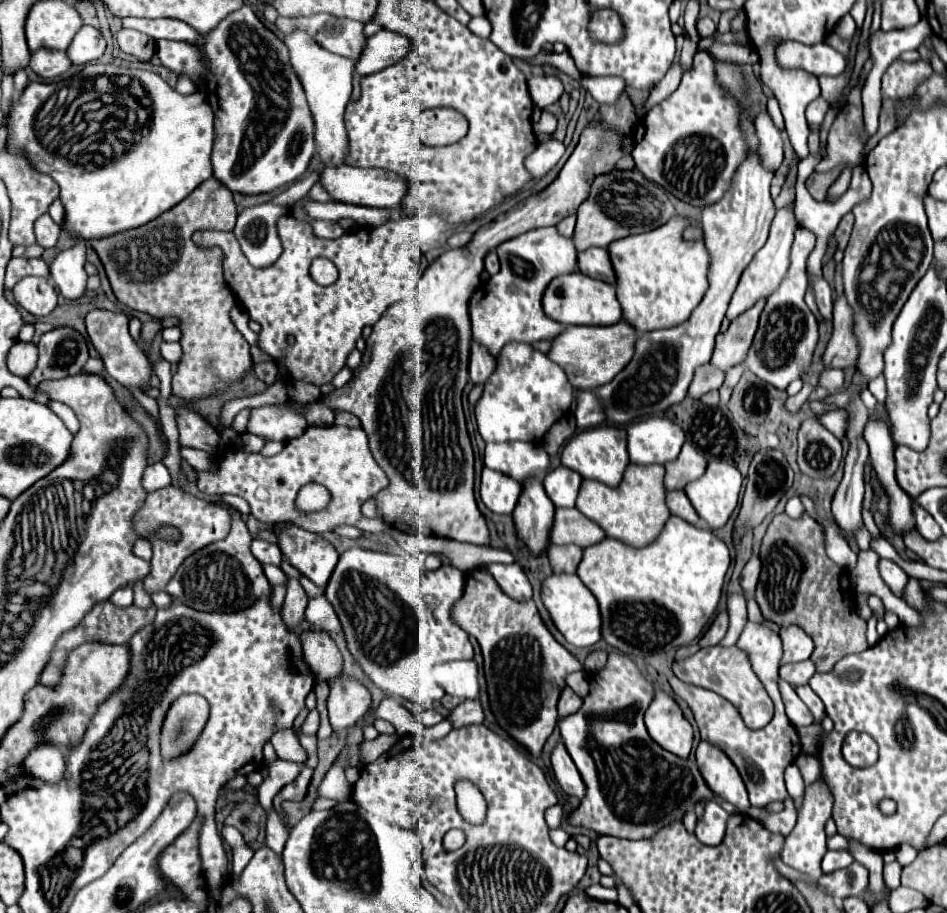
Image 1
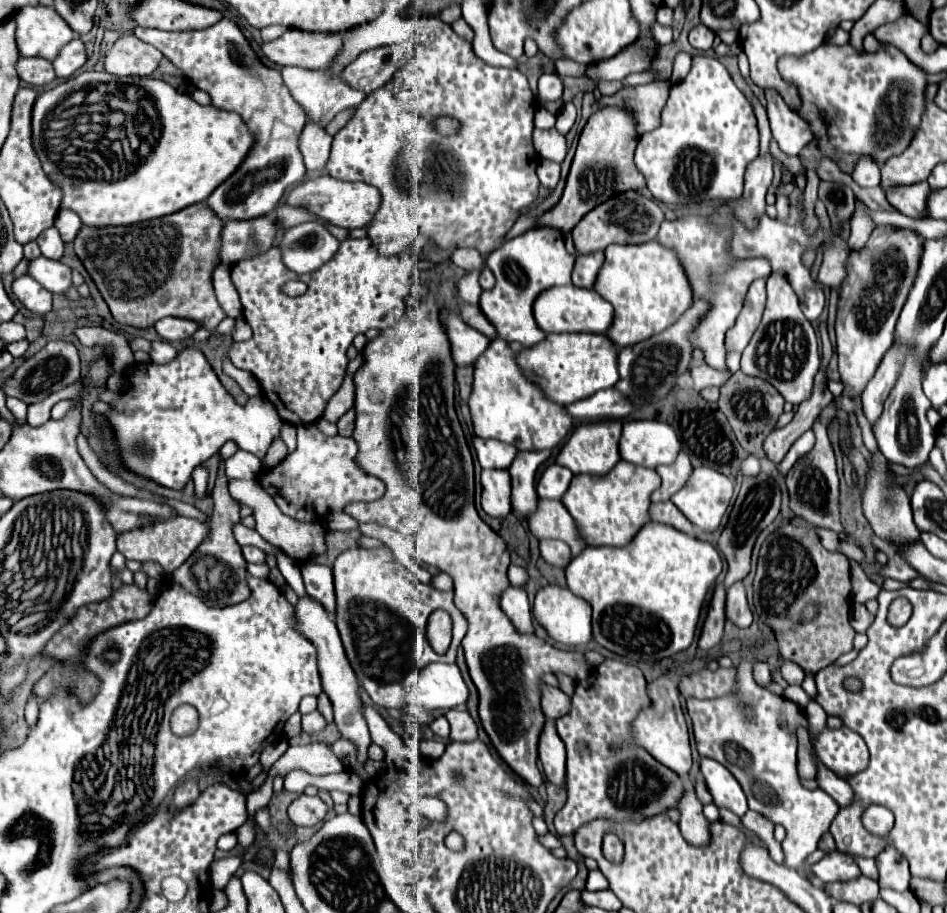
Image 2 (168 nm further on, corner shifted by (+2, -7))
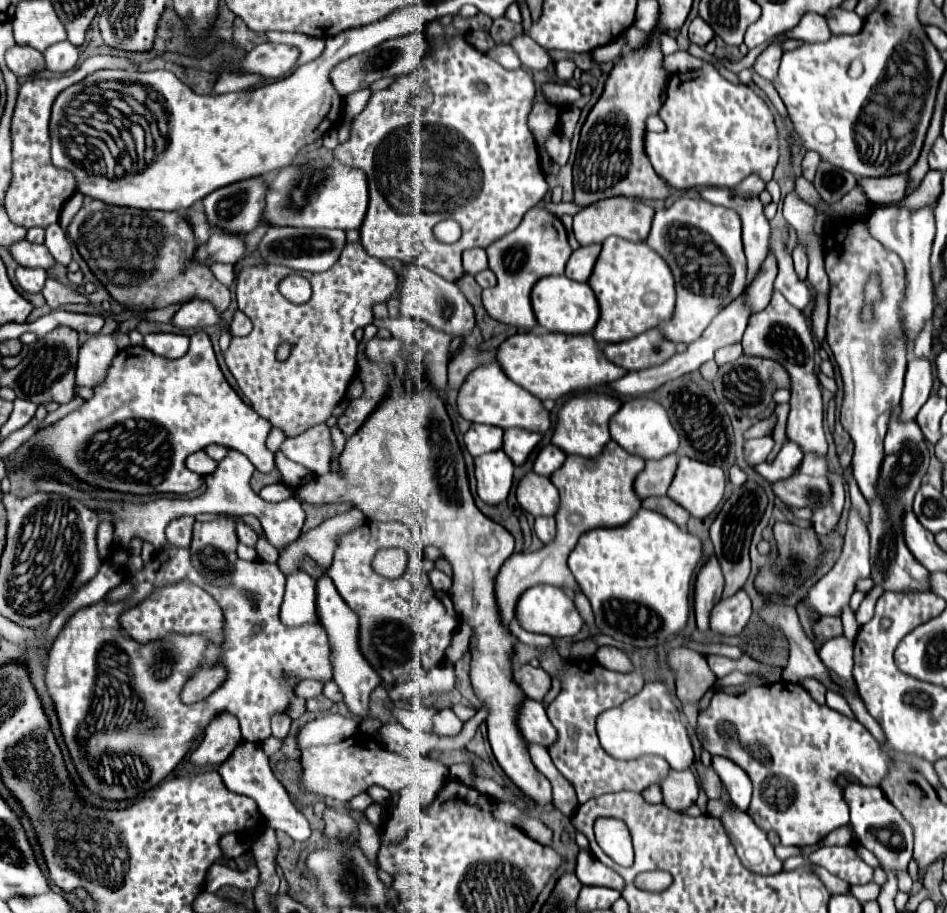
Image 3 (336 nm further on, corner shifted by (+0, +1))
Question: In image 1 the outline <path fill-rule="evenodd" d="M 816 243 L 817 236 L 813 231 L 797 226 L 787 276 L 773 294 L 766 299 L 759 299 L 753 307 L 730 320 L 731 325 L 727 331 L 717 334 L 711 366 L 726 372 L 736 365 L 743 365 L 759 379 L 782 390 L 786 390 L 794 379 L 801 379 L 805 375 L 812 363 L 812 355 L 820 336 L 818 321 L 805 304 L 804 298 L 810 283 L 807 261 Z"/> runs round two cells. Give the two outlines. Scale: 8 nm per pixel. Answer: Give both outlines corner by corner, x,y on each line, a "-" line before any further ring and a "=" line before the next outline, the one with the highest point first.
797,226
791,246
791,263
788,266
787,276
779,284
779,288
766,298
753,344
743,365
759,379
763,379
766,383
782,390
786,390
786,387
794,379
801,379
808,371
820,336
818,321
805,304
804,298
810,283
807,274
807,261
815,249
816,243
817,236
813,231
=
759,299
753,307
730,320
731,325
727,327
727,331
717,334
711,366
726,372
736,365
744,365
765,304
766,299

